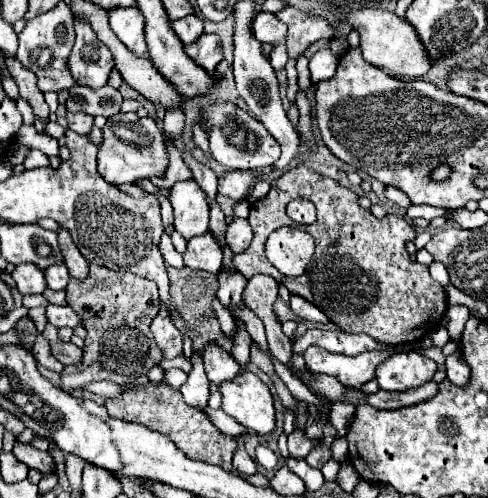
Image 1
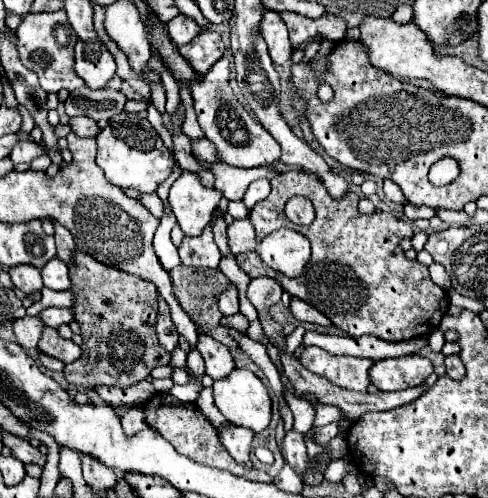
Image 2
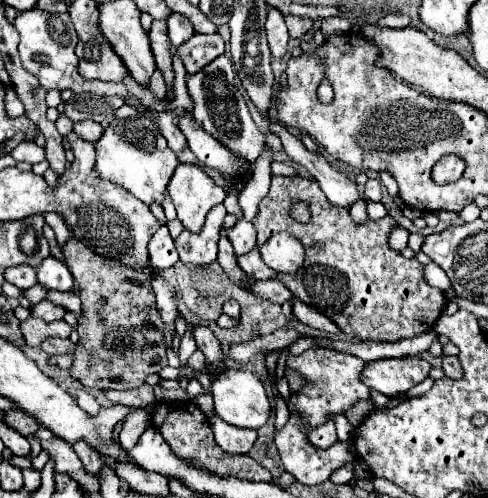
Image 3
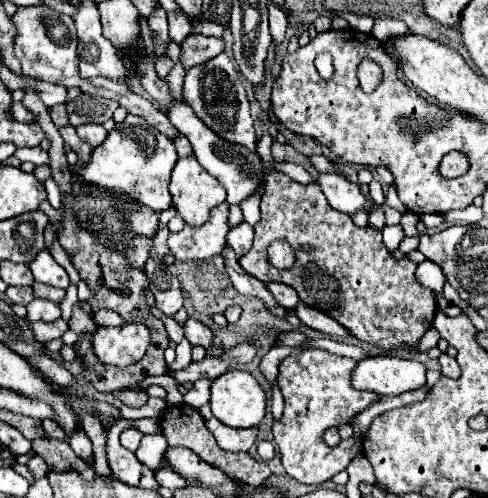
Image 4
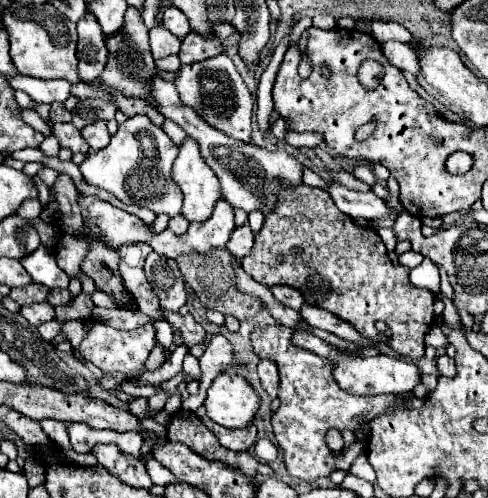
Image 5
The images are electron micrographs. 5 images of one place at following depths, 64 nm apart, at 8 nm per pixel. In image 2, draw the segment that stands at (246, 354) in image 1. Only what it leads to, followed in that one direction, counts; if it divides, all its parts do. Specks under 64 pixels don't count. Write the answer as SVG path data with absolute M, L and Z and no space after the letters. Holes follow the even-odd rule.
M239 312L238 314L232 316L223 316L222 326L226 328L234 328L246 335L247 328L249 327L249 322L248 319Z

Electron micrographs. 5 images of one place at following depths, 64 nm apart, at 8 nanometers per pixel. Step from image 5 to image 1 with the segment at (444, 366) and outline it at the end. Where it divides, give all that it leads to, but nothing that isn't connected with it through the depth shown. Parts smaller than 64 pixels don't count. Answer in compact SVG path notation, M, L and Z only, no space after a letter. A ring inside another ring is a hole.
M454 352L446 358L446 372L448 380L456 386L466 386L470 382L470 366L466 364L460 352Z

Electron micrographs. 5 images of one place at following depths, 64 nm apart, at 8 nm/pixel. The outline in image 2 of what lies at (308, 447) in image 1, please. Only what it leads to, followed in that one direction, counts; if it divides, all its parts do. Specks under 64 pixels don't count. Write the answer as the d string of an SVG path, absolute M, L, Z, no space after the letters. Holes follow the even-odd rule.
M296 430L286 432L282 456L284 456L284 460L296 470L296 474L302 476L302 472L310 468L310 466L308 466L308 458L310 458L310 456L306 454L304 434L300 434L300 432L296 432Z

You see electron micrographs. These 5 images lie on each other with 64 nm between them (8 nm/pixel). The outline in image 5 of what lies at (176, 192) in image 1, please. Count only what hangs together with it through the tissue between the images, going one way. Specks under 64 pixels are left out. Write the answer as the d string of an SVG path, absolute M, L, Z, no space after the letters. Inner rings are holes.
M186 138L172 168L172 180L182 190L182 216L190 222L208 220L222 190L216 174L200 160L196 140Z

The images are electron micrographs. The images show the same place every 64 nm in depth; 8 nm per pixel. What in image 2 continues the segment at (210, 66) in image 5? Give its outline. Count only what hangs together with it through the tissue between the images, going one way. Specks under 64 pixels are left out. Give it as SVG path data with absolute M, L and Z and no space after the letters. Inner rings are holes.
M220 58L208 74L202 76L202 82L190 86L194 98L194 110L198 114L198 122L206 134L206 138L216 146L216 156L220 162L238 166L238 168L256 168L270 166L280 158L280 144L272 140L269 132L262 128L246 108L236 100L229 84L230 62Z

